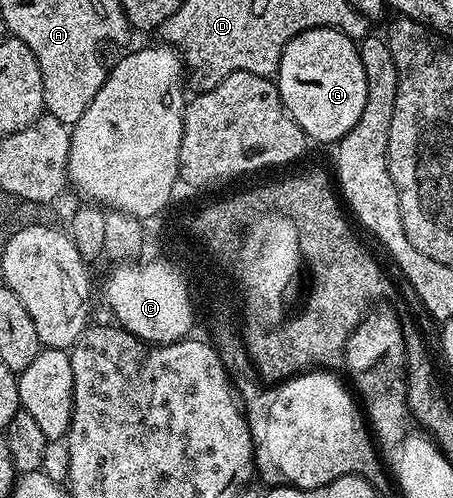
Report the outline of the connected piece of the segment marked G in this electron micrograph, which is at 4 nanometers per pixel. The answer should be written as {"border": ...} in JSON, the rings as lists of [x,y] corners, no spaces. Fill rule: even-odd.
{"border":[[[307,29],[294,35],[294,39],[290,39],[282,51],[280,69],[274,75],[274,80],[288,114],[295,119],[296,126],[303,131],[304,136],[313,142],[339,143],[348,134],[350,127],[358,123],[358,115],[362,115],[366,107],[366,71],[362,71],[357,42],[333,29]]]}

